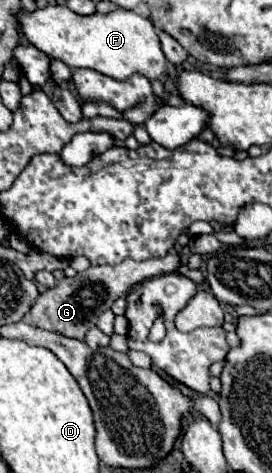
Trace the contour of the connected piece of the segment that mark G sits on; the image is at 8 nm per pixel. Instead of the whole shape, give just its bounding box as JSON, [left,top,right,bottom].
[24,255,180,339]

